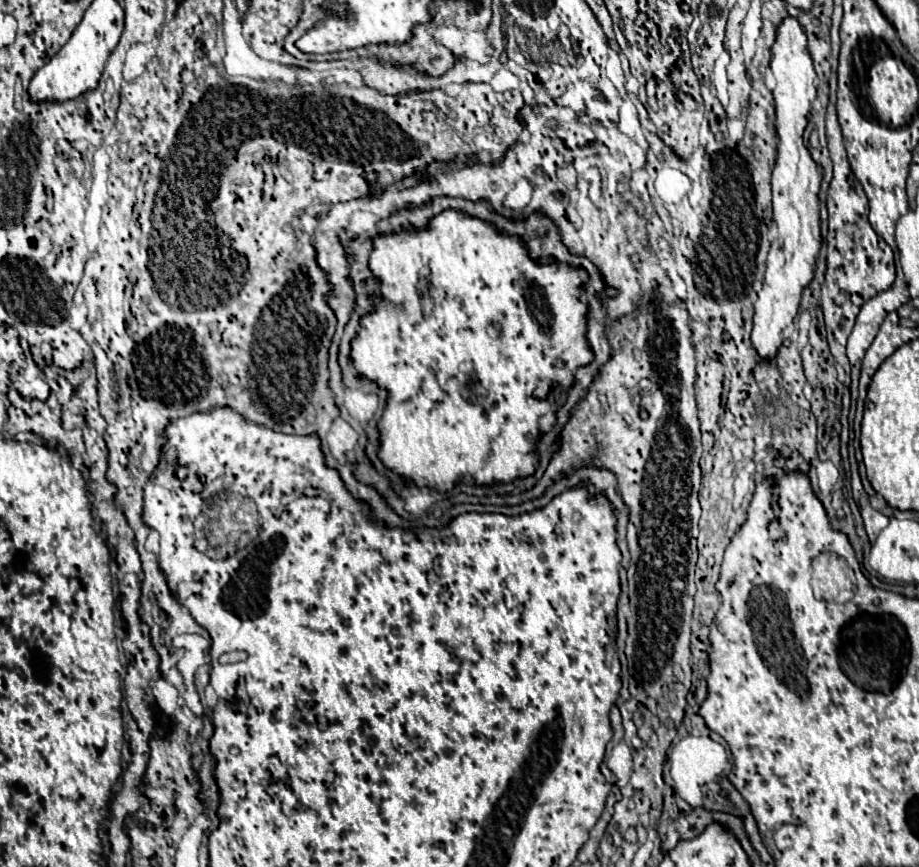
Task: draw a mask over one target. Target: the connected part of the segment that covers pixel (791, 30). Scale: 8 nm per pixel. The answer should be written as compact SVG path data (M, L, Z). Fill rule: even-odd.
M787 15L783 23L777 29L777 39L771 47L771 71L777 79L777 87L773 89L773 99L775 99L775 127L777 127L777 163L773 169L773 219L779 227L779 237L777 243L771 243L769 259L767 259L767 271L765 271L765 281L763 289L759 291L759 299L755 303L755 319L753 319L753 333L751 333L751 343L757 349L761 357L773 357L781 345L781 331L793 323L797 317L799 305L801 305L801 295L803 289L813 281L815 277L815 263L817 255L821 251L821 233L819 233L819 187L823 179L823 167L811 157L811 151L807 149L803 141L805 127L809 123L809 113L811 113L811 103L817 99L817 73L813 67L813 59L807 47L807 33L797 21L797 17Z

